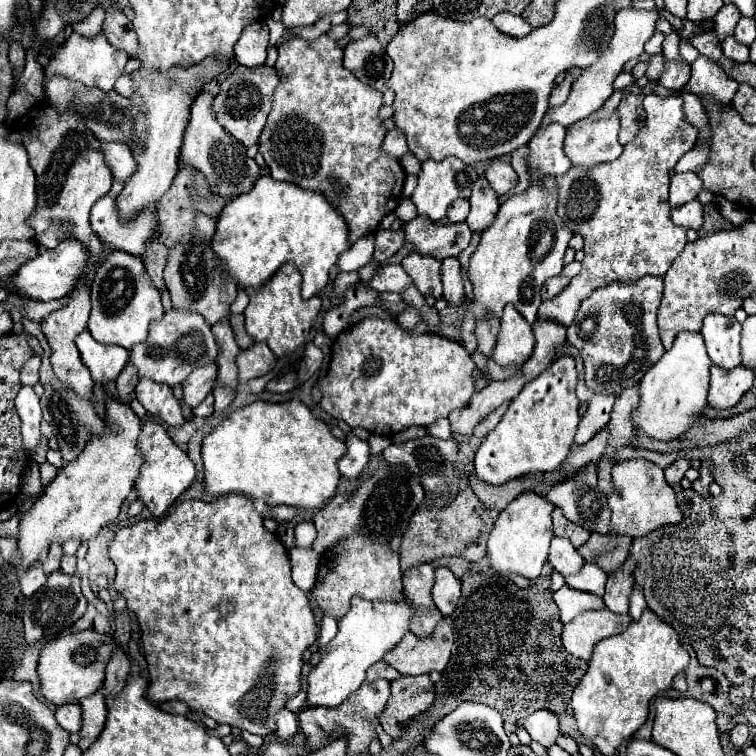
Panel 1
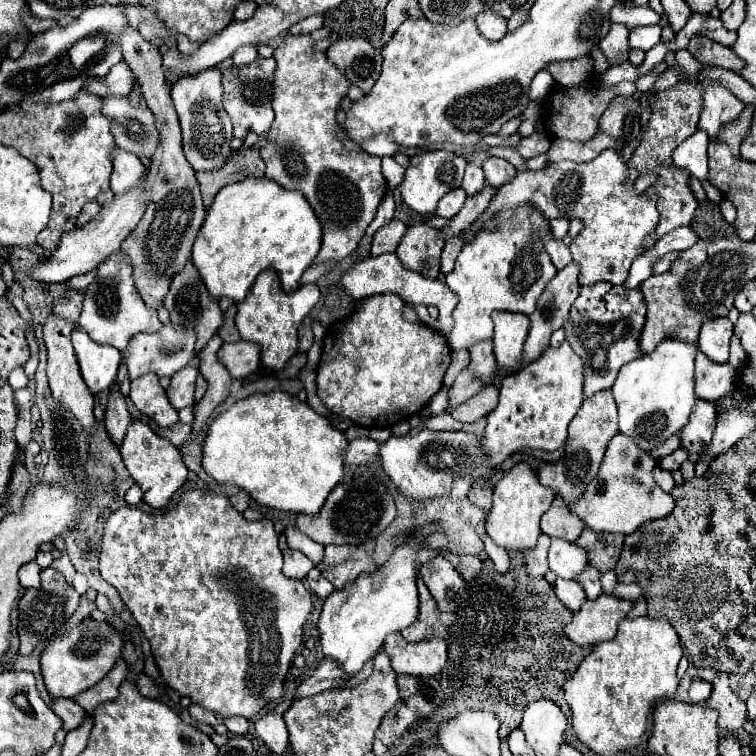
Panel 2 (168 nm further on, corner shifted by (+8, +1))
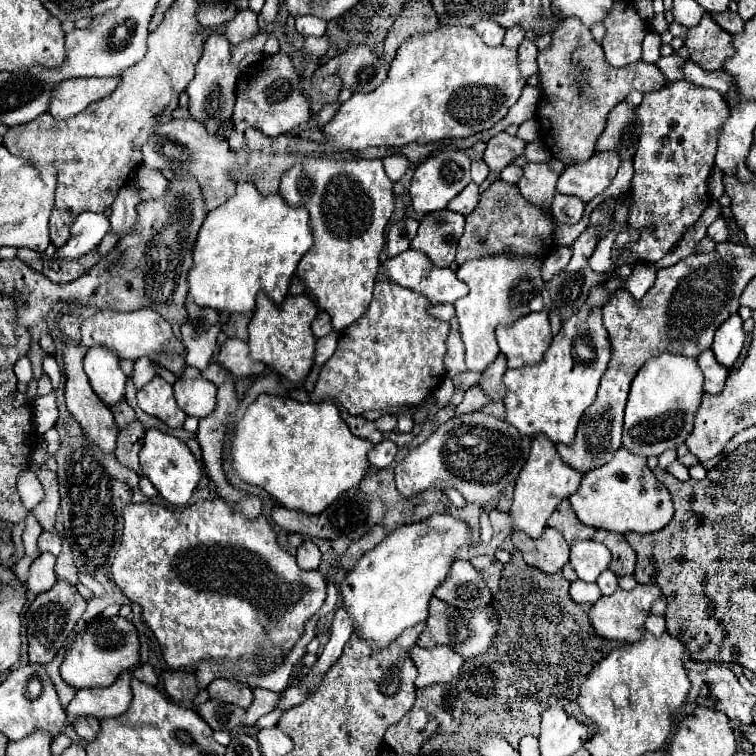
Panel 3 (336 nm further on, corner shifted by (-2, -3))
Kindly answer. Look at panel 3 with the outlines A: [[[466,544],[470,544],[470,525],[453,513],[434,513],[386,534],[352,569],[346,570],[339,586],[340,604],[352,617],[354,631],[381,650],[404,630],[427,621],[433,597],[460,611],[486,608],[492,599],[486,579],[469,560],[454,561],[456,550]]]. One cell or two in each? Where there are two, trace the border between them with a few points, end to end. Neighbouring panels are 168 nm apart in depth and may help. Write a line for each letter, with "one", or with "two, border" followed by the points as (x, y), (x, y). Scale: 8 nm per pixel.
A: two, border (455, 561), (450, 565), (449, 572), (433, 591), (433, 596)

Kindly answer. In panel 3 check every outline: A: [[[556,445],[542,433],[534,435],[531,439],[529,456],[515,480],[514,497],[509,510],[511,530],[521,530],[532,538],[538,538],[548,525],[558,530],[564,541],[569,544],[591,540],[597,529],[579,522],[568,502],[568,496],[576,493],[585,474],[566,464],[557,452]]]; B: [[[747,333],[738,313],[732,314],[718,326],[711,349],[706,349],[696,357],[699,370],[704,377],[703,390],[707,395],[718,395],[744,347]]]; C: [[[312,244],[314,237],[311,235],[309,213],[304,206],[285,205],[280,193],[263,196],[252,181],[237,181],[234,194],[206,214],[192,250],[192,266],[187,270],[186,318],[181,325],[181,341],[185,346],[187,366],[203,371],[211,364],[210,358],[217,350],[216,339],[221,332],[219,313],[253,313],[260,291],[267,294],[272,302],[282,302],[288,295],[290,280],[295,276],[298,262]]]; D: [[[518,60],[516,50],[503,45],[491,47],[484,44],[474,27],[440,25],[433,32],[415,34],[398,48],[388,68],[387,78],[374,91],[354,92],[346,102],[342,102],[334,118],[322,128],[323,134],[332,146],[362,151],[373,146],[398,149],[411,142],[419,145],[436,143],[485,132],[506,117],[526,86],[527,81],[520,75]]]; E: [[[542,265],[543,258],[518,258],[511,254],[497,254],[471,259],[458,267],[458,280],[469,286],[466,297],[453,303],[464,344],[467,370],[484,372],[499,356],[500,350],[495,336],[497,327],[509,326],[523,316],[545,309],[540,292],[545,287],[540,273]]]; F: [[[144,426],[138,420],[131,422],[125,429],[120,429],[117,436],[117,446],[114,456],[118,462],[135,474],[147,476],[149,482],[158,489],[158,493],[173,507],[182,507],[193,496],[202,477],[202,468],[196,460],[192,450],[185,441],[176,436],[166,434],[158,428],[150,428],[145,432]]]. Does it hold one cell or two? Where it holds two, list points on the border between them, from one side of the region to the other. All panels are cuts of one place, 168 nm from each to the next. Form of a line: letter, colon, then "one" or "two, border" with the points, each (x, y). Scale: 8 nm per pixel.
A: two, border (567, 499), (564, 498), (551, 512), (547, 518), (547, 524)
B: two, border (711, 348), (715, 359), (730, 369)
C: two, border (187, 297), (198, 305), (207, 306), (219, 312)
D: one
E: one
F: two, border (145, 432), (143, 443), (138, 452), (140, 473)

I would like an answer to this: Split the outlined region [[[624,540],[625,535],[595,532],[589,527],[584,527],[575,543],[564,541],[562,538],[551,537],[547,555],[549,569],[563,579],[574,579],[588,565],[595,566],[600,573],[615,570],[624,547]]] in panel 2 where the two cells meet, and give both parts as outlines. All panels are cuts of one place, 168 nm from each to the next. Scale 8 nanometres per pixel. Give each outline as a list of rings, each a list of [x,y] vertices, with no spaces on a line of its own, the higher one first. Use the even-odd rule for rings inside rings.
[[[584,527],[576,539],[576,546],[587,552],[588,563],[595,566],[600,573],[615,570],[624,547],[625,535],[616,533],[595,532]]]
[[[551,537],[547,559],[549,569],[563,579],[574,579],[588,566],[587,552],[576,546],[576,543]]]

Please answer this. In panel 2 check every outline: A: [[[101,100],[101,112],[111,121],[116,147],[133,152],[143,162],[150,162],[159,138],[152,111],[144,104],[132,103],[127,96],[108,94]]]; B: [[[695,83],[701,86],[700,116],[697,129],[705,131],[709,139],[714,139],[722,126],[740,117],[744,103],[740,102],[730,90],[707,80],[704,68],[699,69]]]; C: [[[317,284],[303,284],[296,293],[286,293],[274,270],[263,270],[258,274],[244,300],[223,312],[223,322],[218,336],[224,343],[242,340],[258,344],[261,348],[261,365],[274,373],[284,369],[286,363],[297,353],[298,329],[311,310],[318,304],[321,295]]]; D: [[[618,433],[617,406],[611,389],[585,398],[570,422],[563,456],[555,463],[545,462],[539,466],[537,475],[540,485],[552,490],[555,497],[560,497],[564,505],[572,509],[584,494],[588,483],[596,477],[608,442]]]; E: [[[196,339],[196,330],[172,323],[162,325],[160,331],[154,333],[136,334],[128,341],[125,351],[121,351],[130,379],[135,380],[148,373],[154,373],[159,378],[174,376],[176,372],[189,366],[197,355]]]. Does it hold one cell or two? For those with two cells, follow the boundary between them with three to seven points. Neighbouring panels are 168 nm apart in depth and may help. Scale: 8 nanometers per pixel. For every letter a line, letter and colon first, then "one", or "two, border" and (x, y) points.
A: one
B: one
C: two, border (236, 304), (234, 324), (241, 338)
D: one
E: one

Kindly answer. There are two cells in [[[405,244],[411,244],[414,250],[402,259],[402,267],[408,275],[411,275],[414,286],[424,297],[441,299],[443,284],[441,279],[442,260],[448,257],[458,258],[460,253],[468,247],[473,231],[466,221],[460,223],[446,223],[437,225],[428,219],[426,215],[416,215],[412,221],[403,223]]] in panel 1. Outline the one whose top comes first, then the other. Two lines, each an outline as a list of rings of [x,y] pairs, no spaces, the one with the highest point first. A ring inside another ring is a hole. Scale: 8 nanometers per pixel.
[[[416,215],[412,221],[403,223],[405,244],[411,244],[415,251],[435,259],[458,258],[468,247],[473,231],[466,221],[437,225],[426,215]]]
[[[413,250],[401,262],[404,271],[411,275],[414,286],[424,297],[435,297],[437,300],[442,298],[441,259]]]

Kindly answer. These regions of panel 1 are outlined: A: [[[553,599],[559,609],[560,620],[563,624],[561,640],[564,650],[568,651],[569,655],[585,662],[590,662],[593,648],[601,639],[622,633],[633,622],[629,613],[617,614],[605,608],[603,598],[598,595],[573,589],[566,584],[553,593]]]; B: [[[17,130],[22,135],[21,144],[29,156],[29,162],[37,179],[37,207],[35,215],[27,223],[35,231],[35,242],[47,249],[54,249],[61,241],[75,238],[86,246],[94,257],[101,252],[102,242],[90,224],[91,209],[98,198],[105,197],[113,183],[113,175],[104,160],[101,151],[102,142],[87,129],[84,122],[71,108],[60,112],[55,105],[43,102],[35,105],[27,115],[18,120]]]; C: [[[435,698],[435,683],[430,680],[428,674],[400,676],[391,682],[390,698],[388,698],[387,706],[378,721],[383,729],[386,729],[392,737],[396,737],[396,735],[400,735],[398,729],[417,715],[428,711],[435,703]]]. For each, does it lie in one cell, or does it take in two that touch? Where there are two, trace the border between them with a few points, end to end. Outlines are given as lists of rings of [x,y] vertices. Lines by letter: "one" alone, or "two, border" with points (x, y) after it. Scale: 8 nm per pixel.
A: two, border (603, 607), (588, 609), (563, 624)
B: one
C: one

